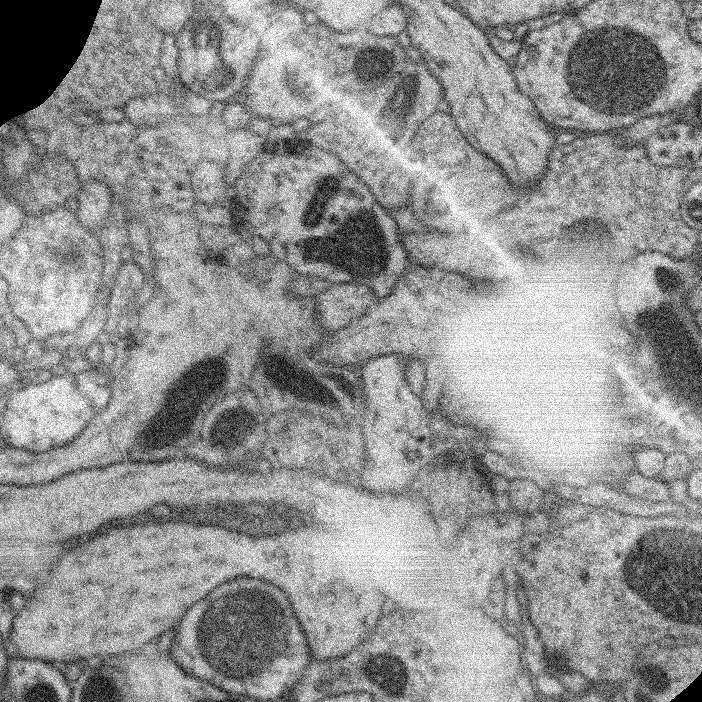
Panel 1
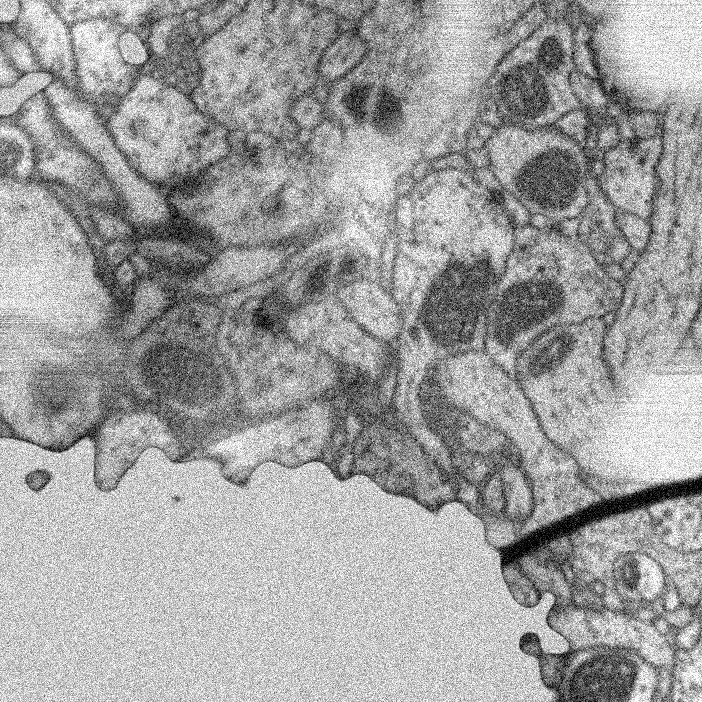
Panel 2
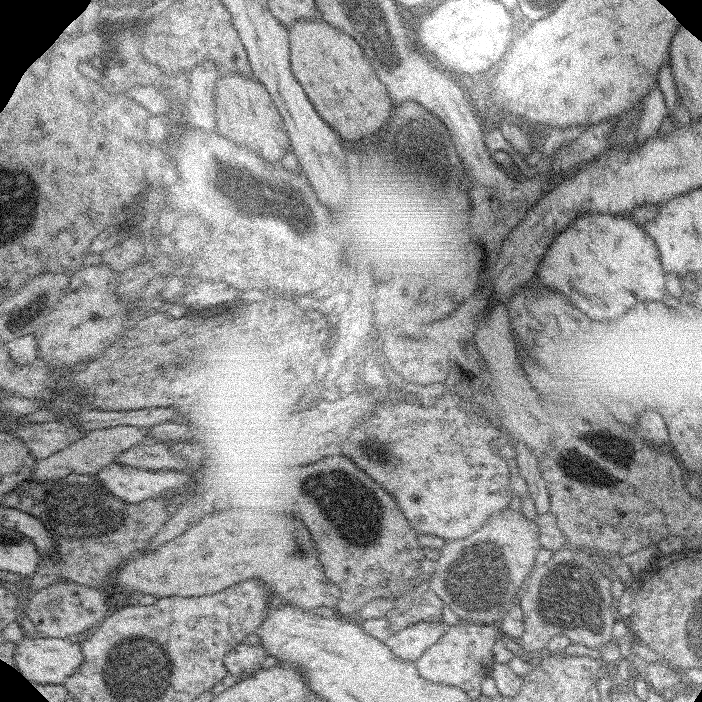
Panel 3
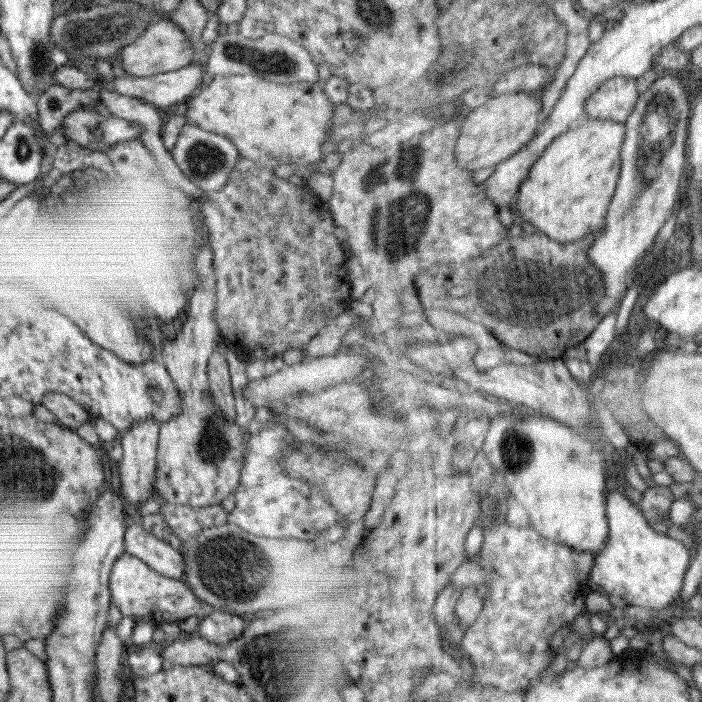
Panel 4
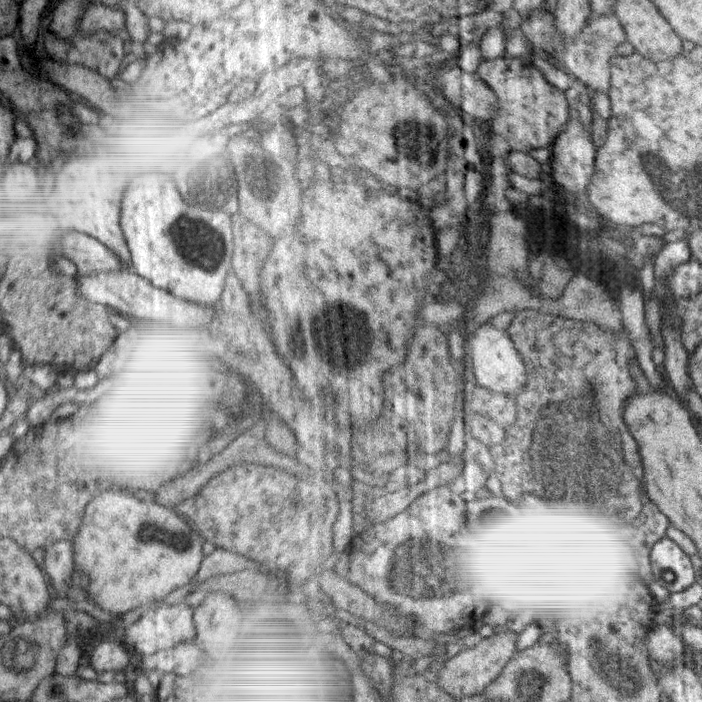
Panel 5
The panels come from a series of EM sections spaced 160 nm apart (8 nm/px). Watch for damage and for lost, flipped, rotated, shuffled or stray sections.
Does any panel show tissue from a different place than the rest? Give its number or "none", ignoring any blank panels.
none

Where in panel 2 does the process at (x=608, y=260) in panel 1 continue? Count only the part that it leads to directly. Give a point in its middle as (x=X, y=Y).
(x=564, y=508)

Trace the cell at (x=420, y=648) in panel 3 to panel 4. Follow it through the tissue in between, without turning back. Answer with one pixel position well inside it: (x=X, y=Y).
(x=165, y=559)

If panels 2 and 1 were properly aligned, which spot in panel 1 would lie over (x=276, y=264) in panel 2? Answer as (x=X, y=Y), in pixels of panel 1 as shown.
(x=233, y=375)

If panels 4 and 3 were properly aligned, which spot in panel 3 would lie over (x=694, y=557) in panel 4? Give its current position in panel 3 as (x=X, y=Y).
(x=701, y=177)

